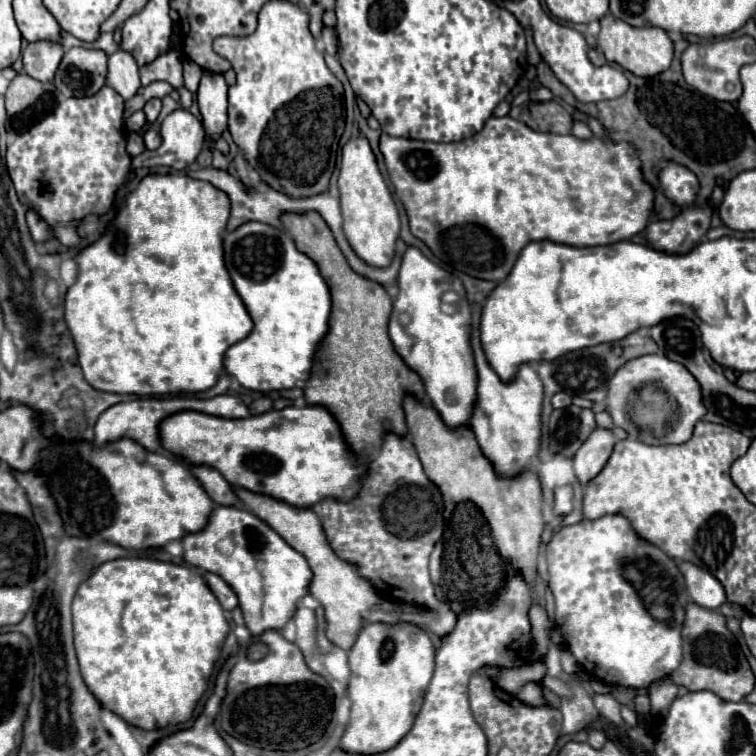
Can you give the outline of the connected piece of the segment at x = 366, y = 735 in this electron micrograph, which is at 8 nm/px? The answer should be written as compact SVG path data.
M367 623L361 627L355 645L349 649L349 669L351 669L351 679L349 679L349 699L351 699L351 719L349 725L341 737L341 749L349 749L351 753L365 753L365 755L373 755L373 753L381 753L385 749L391 749L393 745L397 745L397 741L401 741L401 737L405 737L405 733L409 733L409 729L413 727L413 721L417 717L417 713L421 711L421 701L425 697L425 691L431 683L433 671L435 671L435 647L431 637L427 635L425 629L421 629L415 623Z

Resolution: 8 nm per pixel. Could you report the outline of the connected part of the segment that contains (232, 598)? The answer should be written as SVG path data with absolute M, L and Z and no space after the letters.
M203 571L203 579L207 581L209 589L211 589L213 595L219 599L219 603L221 603L221 607L223 607L225 611L231 611L231 609L235 609L235 607L239 605L239 599L237 599L235 591L233 591L231 585L225 583L219 575L209 573L209 571Z

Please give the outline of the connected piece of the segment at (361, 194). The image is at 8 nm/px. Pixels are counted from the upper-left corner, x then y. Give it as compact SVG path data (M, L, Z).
M357 131L345 145L341 155L339 171L339 193L341 193L341 215L343 233L353 247L353 251L369 265L385 267L395 255L395 241L399 237L399 213L389 187L377 167L377 159L367 137Z

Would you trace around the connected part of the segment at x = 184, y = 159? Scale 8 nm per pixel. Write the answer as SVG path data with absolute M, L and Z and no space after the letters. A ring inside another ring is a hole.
M183 109L169 113L161 123L159 133L163 137L161 147L155 151L143 151L141 155L133 157L131 169L151 169L163 165L175 171L183 171L195 163L197 155L205 147L205 129L201 121Z

